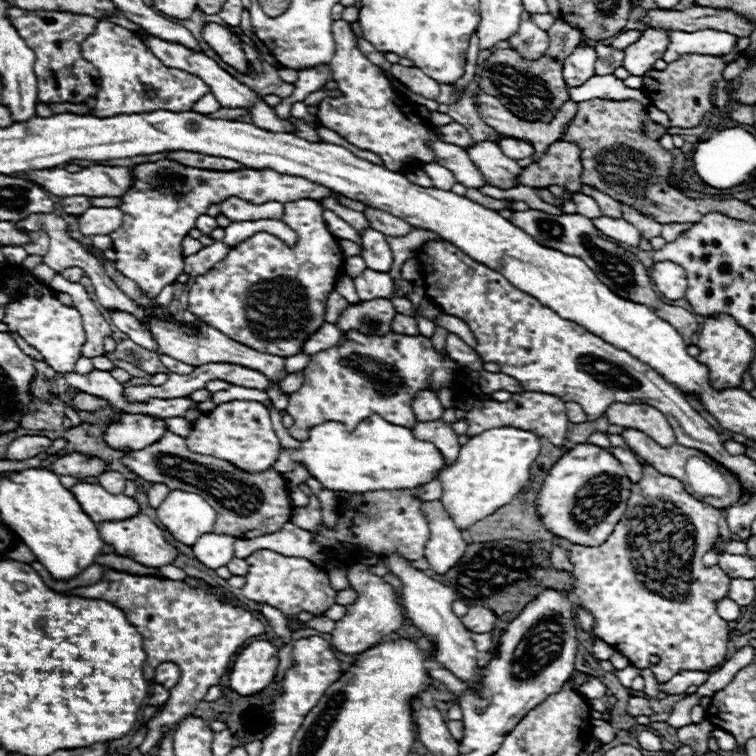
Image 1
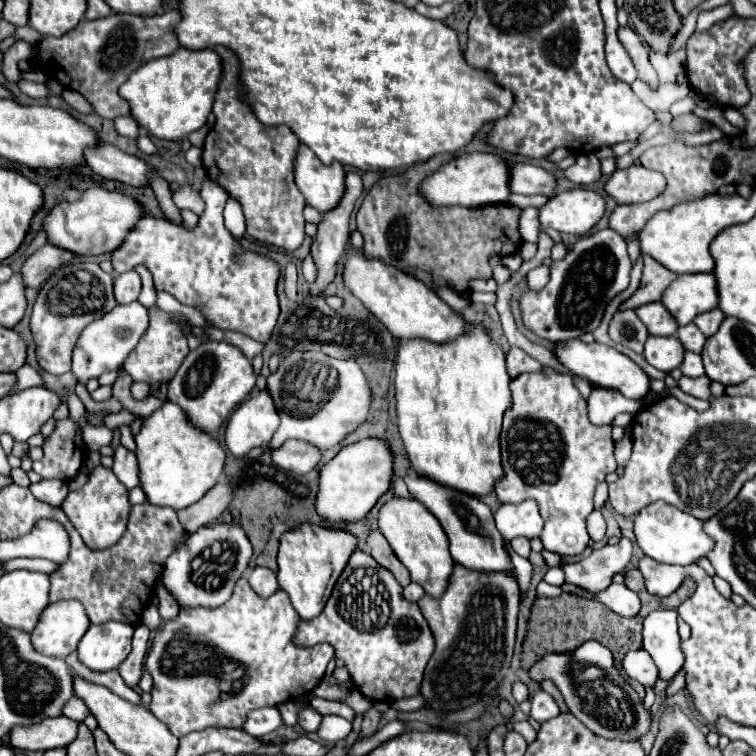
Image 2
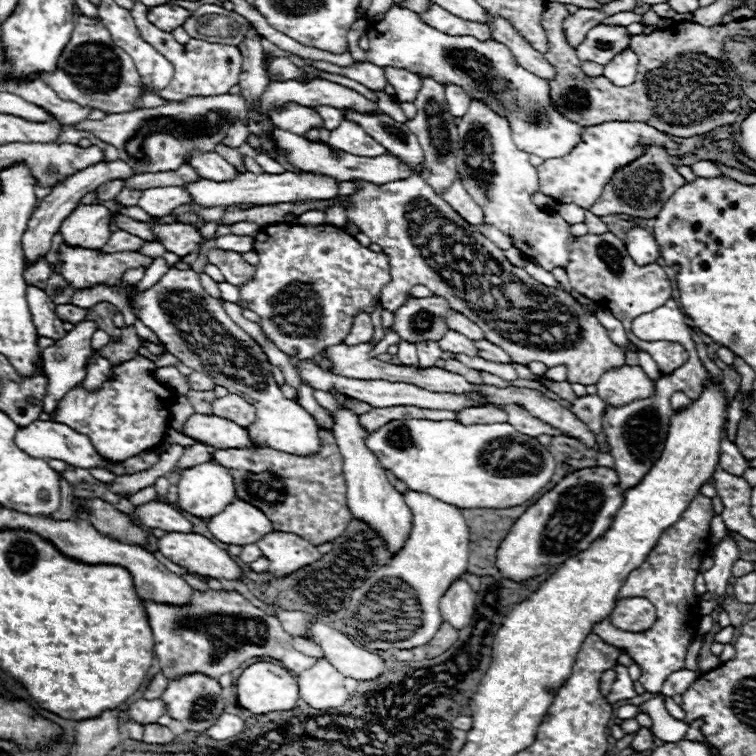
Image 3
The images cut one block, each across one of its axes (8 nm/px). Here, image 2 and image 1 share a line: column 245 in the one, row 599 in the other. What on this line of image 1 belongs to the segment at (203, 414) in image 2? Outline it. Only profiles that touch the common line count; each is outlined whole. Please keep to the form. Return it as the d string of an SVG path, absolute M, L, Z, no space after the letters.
M356 564L348 570L348 586L358 594L358 598L354 604L346 606L346 614L336 622L330 644L338 652L356 656L356 654L372 648L384 636L402 628L406 616L404 616L404 608L400 604L400 594L394 590L394 586L384 582L384 578L372 574L366 564Z

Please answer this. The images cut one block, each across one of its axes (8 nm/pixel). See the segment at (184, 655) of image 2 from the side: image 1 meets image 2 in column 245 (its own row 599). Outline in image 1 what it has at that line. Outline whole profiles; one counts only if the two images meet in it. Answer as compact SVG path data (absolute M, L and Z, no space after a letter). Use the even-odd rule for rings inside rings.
M650 464L644 466L644 476L638 484L632 486L632 496L628 500L628 508L622 516L622 520L616 524L614 532L608 536L608 540L600 546L572 546L570 550L570 564L574 566L574 576L576 576L576 584L574 584L574 594L578 596L578 604L582 608L586 608L592 618L594 618L594 636L598 636L600 640L608 642L614 650L618 650L620 654L624 654L632 666L636 668L652 668L652 672L656 674L656 680L660 684L668 682L674 674L678 674L680 670L698 670L698 672L710 672L710 670L716 670L722 666L722 662L726 662L726 644L728 644L728 622L722 620L718 616L718 602L722 598L728 596L728 590L731 579L724 574L723 570L720 570L720 566L704 566L702 564L702 556L714 546L716 538L718 538L718 520L722 518L722 512L692 498L684 488L682 484L672 478L672 476L664 476L660 472L656 472ZM650 656L658 656L660 662L658 664L652 664L650 662Z

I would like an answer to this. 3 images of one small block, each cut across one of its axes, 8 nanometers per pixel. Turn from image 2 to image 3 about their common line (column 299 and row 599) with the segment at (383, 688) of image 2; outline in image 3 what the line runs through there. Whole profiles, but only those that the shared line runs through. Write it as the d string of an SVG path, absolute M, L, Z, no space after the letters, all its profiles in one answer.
M646 598L620 600L612 612L612 624L628 632L650 628L654 620L656 620L654 606Z

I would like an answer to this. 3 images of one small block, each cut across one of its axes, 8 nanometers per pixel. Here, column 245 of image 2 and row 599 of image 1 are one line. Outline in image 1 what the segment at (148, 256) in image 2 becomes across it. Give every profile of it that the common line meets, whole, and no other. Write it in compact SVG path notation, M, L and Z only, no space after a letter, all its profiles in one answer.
M256 550L246 560L250 570L244 576L246 584L240 588L244 598L254 602L266 602L286 616L296 616L300 612L320 616L334 604L336 592L332 590L328 576L324 572L318 572L310 560L282 556L272 550Z

